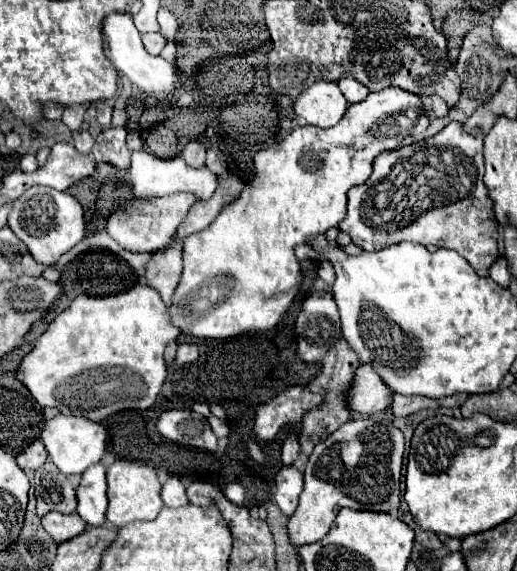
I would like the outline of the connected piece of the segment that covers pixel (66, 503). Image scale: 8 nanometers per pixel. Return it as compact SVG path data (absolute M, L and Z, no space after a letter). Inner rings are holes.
M45 461L43 467L35 471L37 515L43 517L49 511L75 513L77 483L79 483L79 475L63 475L55 467L55 463Z

